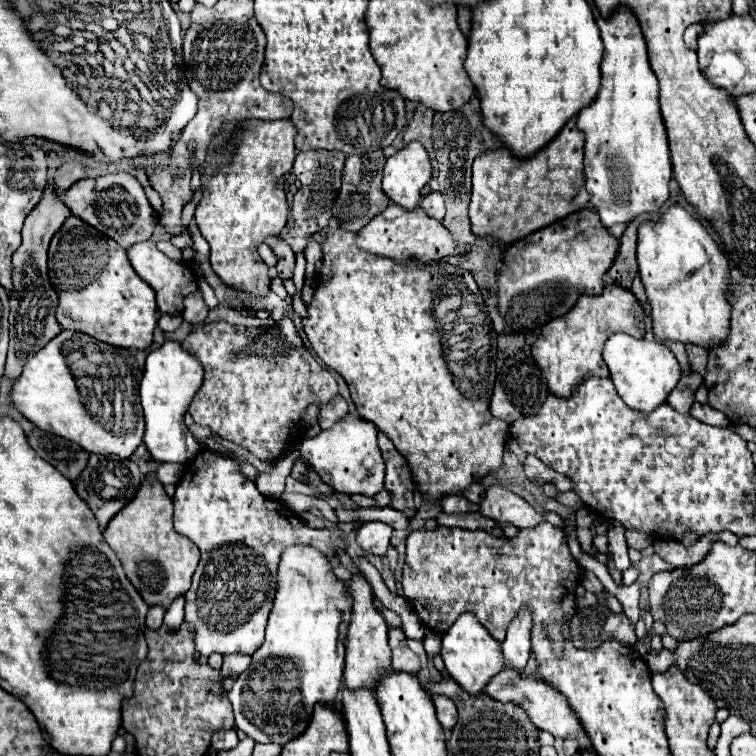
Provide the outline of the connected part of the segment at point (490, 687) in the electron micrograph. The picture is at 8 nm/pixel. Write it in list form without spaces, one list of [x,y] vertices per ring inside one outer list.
[[[504,670],[500,674],[496,674],[484,688],[484,692],[494,698],[494,700],[500,700],[500,702],[516,702],[520,704],[534,726],[542,728],[542,730],[548,730],[554,738],[562,738],[562,740],[568,740],[574,736],[574,740],[578,742],[578,748],[580,750],[588,750],[590,746],[590,738],[584,734],[576,714],[568,708],[568,702],[566,698],[562,698],[562,694],[558,690],[554,690],[552,686],[548,686],[546,682],[542,682],[540,678],[536,676],[524,676],[524,674],[516,674],[512,670]]]

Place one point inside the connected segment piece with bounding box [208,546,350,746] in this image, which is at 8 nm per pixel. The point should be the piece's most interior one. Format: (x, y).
(300, 664)

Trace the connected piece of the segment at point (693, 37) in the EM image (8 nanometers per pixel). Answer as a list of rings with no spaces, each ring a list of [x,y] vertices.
[[[692,24],[686,32],[684,32],[684,42],[688,48],[696,50],[696,40],[700,38],[700,34],[704,32],[704,26],[702,24]]]

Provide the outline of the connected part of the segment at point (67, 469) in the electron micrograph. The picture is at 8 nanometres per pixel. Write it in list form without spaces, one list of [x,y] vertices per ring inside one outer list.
[[[34,426],[26,428],[26,436],[32,448],[36,448],[40,458],[48,460],[70,482],[78,482],[90,456],[84,448],[80,448],[78,444],[72,444],[70,440],[64,440],[60,436],[34,428]]]

